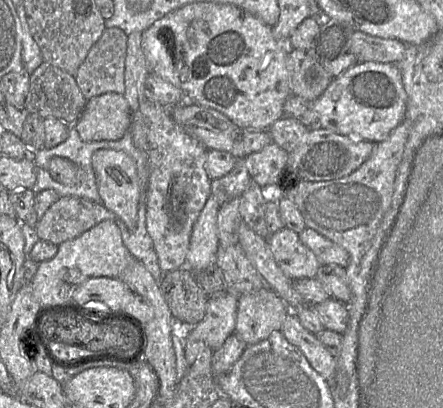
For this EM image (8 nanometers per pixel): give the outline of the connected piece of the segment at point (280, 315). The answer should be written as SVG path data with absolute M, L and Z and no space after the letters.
M268 286L238 295L235 334L246 345L265 340L273 331L281 331L290 310Z

